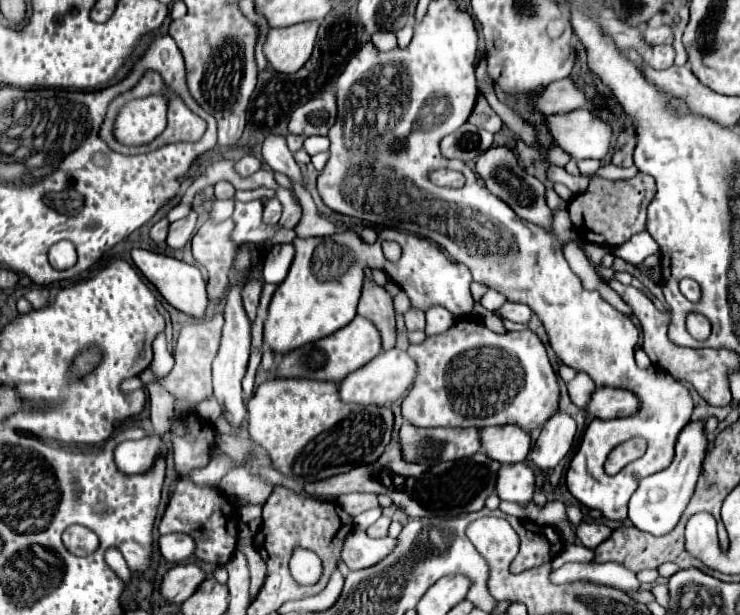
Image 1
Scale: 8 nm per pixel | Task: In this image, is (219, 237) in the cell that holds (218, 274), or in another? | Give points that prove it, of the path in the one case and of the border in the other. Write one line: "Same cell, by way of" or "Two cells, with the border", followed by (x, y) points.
Same cell, by way of (227, 261)

